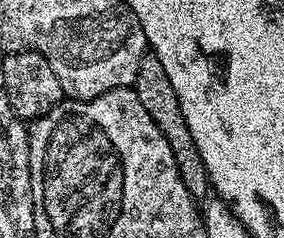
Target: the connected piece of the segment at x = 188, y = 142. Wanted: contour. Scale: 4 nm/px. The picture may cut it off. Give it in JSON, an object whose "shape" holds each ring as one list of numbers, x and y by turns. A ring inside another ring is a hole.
{"shape":[[150,52,145,53,142,64,138,64,134,89,138,100,142,100,146,112,150,112,150,120,158,124,158,132,166,136,166,144,170,144,170,152,174,152,174,160,178,163,178,172,182,172,182,184,186,184,192,198,207,199,210,194,208,173,202,164,202,156,198,156,194,136,190,136,190,128,186,128,186,116,182,116,182,104,178,104,178,92,174,92,170,79,162,69,162,60,158,60]]}

